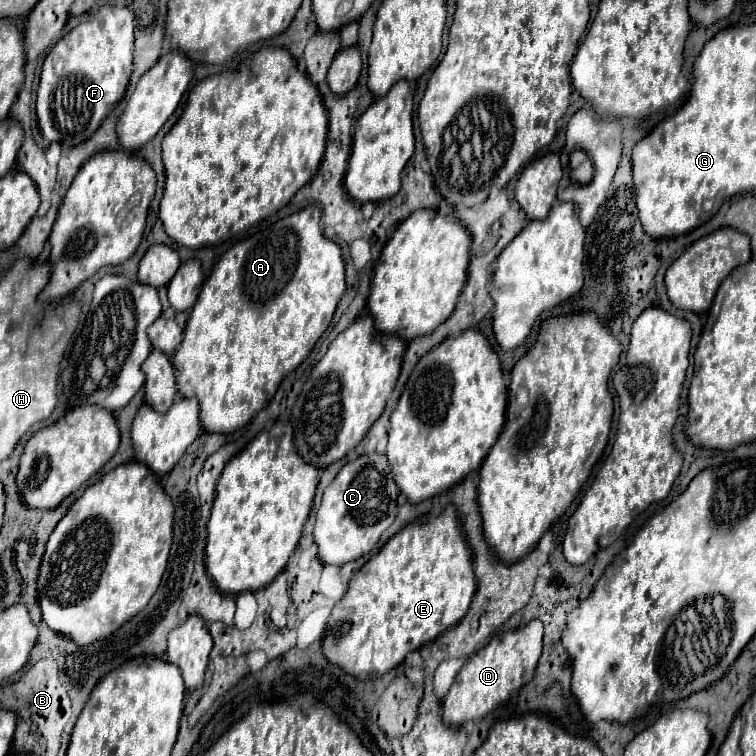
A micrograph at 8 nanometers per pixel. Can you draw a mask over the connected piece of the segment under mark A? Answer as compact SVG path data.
M308 206L292 216L286 216L282 220L278 220L276 224L272 224L270 228L258 232L258 234L252 234L248 236L246 240L234 244L214 266L212 274L208 276L208 280L204 282L204 288L200 290L200 296L192 308L192 314L188 318L188 324L186 324L186 330L184 330L184 340L182 344L178 346L176 354L172 356L172 366L174 366L174 372L176 372L176 386L178 386L178 392L184 396L184 398L196 398L198 404L200 404L200 424L206 432L220 432L220 434L230 434L238 428L242 428L258 410L262 410L270 398L276 394L278 390L278 384L282 382L282 378L286 374L290 374L292 370L296 370L304 358L310 354L310 350L314 348L316 340L324 334L324 330L328 328L330 320L332 320L332 314L336 310L336 304L340 302L340 298L344 296L346 292L346 262L342 258L342 250L340 246L326 238L324 232L322 232L322 210L318 206Z

